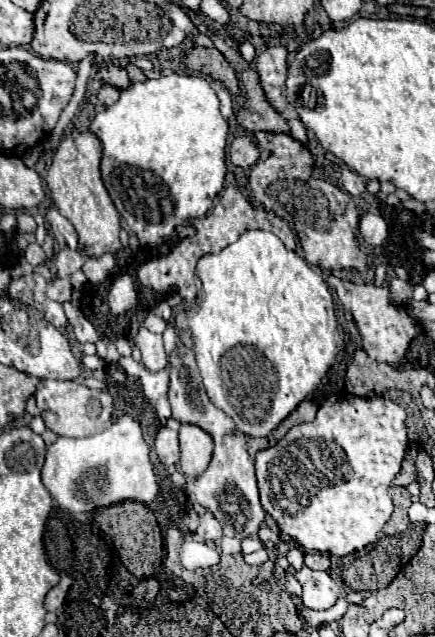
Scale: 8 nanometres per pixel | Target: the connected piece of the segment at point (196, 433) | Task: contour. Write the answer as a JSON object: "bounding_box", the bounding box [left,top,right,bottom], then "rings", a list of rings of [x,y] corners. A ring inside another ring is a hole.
{"bounding_box":[179,425,213,479],"rings":[[[181,425],[179,429],[181,441],[181,471],[187,479],[197,479],[209,467],[213,457],[213,441],[211,437],[195,427],[195,425]]]}

